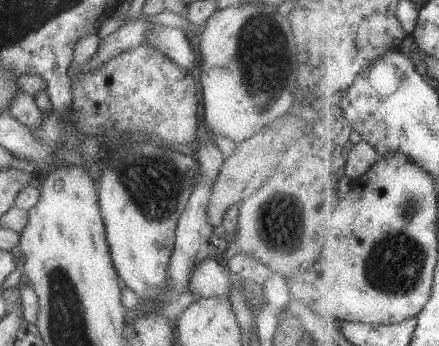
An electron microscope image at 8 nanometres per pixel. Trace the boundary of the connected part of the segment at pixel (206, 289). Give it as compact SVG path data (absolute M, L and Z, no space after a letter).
M206 257L191 272L187 290L193 296L193 301L206 297L228 298L229 284L226 268L219 266L215 259Z

